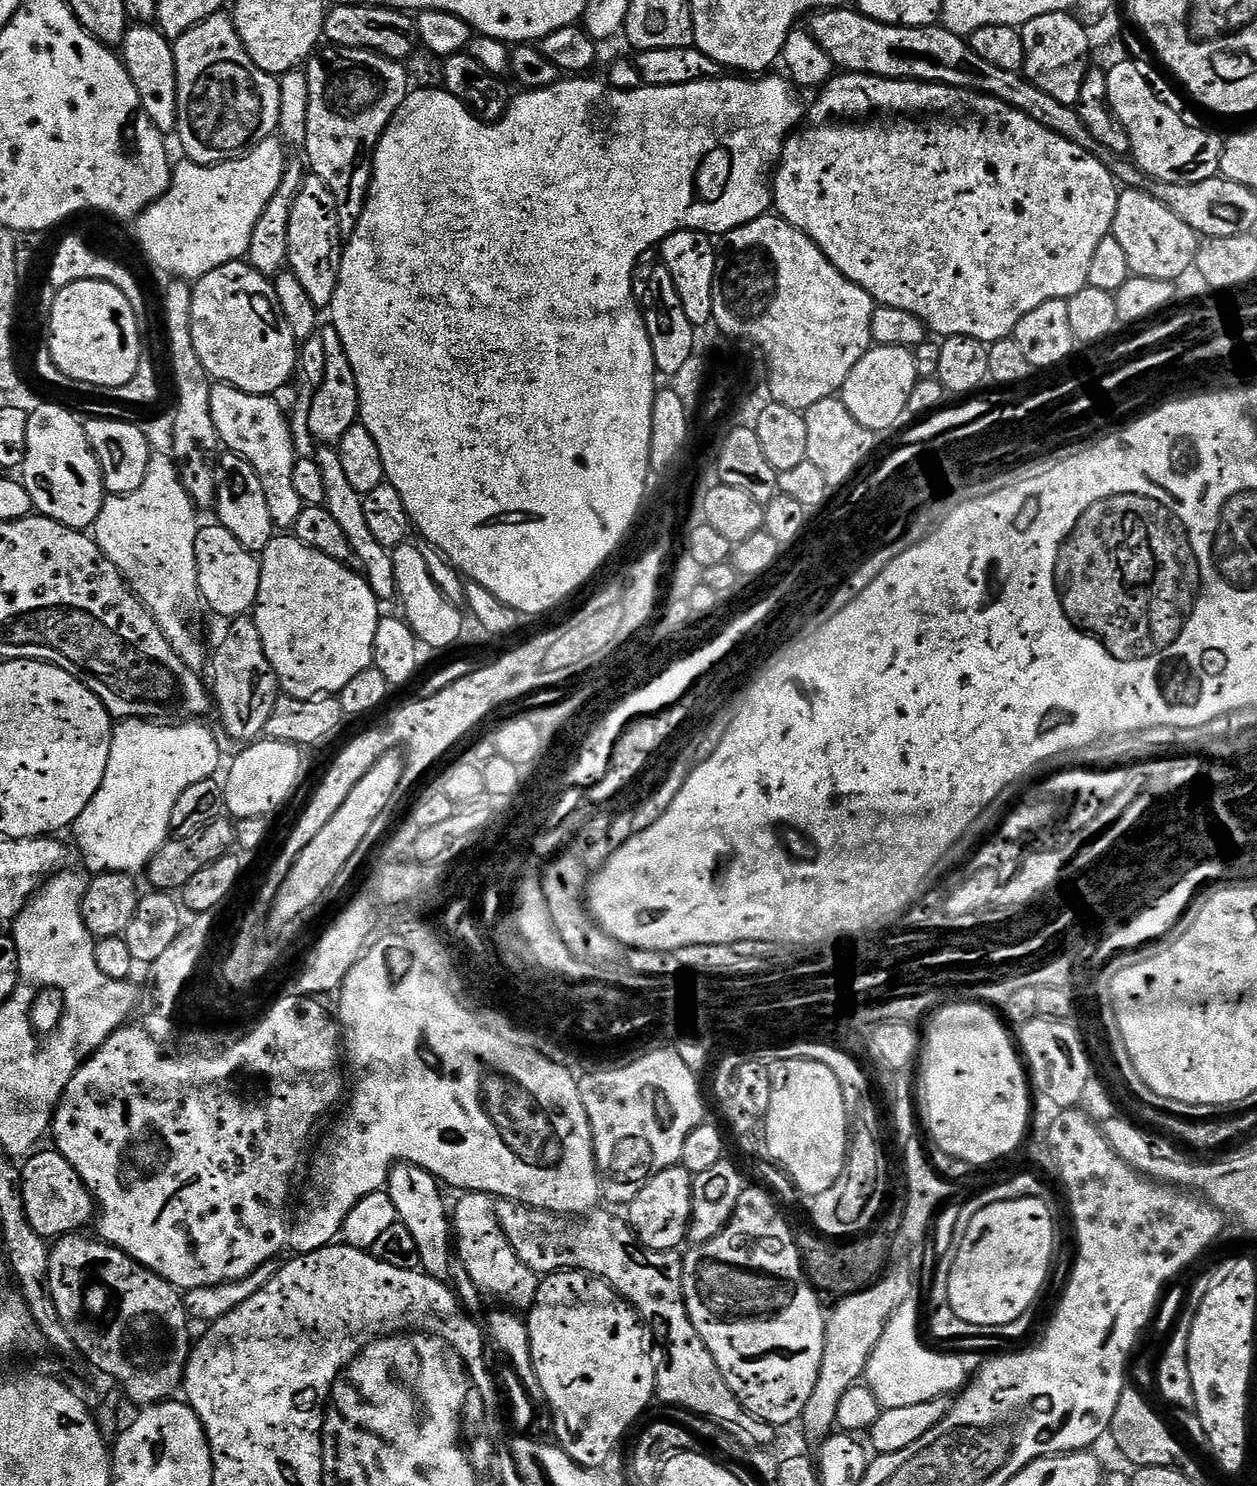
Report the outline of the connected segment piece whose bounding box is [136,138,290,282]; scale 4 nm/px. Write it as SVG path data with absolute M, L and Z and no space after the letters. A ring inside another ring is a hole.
M273 138L262 142L242 158L221 164L195 164L193 160L181 159L181 164L179 161L173 167L172 185L168 193L148 207L143 215L144 220L138 218L136 222L136 230L141 240L144 240L142 248L150 254L151 267L169 272L169 277L195 282L210 274L210 270L218 270L218 266L244 260L251 246L255 226L282 185L284 171L290 163L289 157L284 157L284 151L286 145L283 139Z

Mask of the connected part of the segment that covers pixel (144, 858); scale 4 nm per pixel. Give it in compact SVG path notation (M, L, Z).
M121 720L113 727L110 742L110 762L98 794L90 798L86 810L78 814L74 825L76 844L80 847L83 867L89 873L127 872L140 874L152 863L158 850L170 838L170 818L182 793L194 782L213 779L220 768L220 744L204 722L153 722L151 720Z

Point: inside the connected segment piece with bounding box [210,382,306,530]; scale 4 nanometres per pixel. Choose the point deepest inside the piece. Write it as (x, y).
(253, 427)

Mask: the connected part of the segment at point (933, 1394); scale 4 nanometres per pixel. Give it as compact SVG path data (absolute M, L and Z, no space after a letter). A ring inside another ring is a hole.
M908 1299L893 1313L869 1358L866 1384L878 1398L881 1409L918 1406L918 1402L930 1402L939 1396L959 1393L970 1376L963 1355L949 1354L944 1350L935 1352L920 1341L922 1316L916 1313L915 1302L915 1299Z

